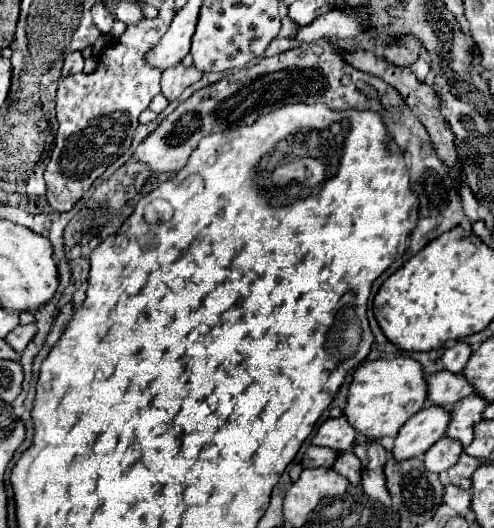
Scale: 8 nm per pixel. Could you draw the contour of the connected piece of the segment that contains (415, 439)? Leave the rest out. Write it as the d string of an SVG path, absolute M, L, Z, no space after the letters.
M427 405L415 413L397 433L393 457L397 461L421 457L431 445L435 445L451 421L451 411L447 407Z

